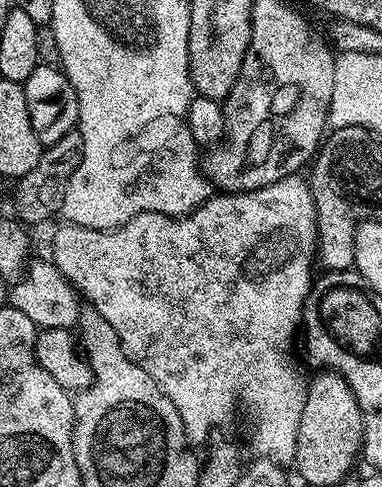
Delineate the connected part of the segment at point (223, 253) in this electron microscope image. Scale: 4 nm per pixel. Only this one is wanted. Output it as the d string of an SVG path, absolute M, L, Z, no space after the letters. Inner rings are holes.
M300 174L288 175L254 191L214 194L203 206L180 217L164 215L158 211L144 211L131 221L124 223L122 227L115 228L114 231L96 231L86 227L61 225L61 228L53 235L53 255L51 254L53 266L58 267L67 282L77 288L84 302L92 310L100 313L103 321L111 325L111 329L115 329L121 348L125 350L125 356L135 365L139 365L143 373L150 375L155 385L159 385L161 392L169 398L171 405L175 405L190 444L198 445L197 443L203 442L205 438L208 440L209 430L219 426L220 423L227 422L238 403L239 406L245 407L246 413L249 414L249 423L253 426L253 447L257 450L256 454L266 459L273 459L282 465L292 464L295 460L299 417L303 417L307 379L304 379L293 368L293 338L296 335L298 338L299 324L303 319L309 292L315 287L312 267L317 258L316 207L313 204L309 180Z

